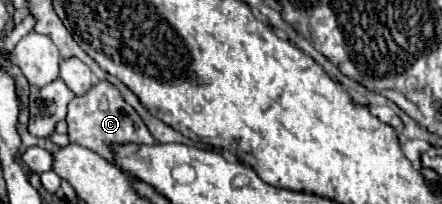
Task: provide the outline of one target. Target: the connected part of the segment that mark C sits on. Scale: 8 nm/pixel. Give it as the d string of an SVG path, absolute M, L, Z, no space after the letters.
M100 81L86 95L74 97L74 101L68 105L66 121L68 121L70 143L78 143L82 147L92 149L94 153L104 157L108 163L116 163L112 161L112 149L108 149L108 145L128 145L128 143L156 145L154 137L150 135L146 125L140 121L136 111L122 99L120 91L108 81Z

